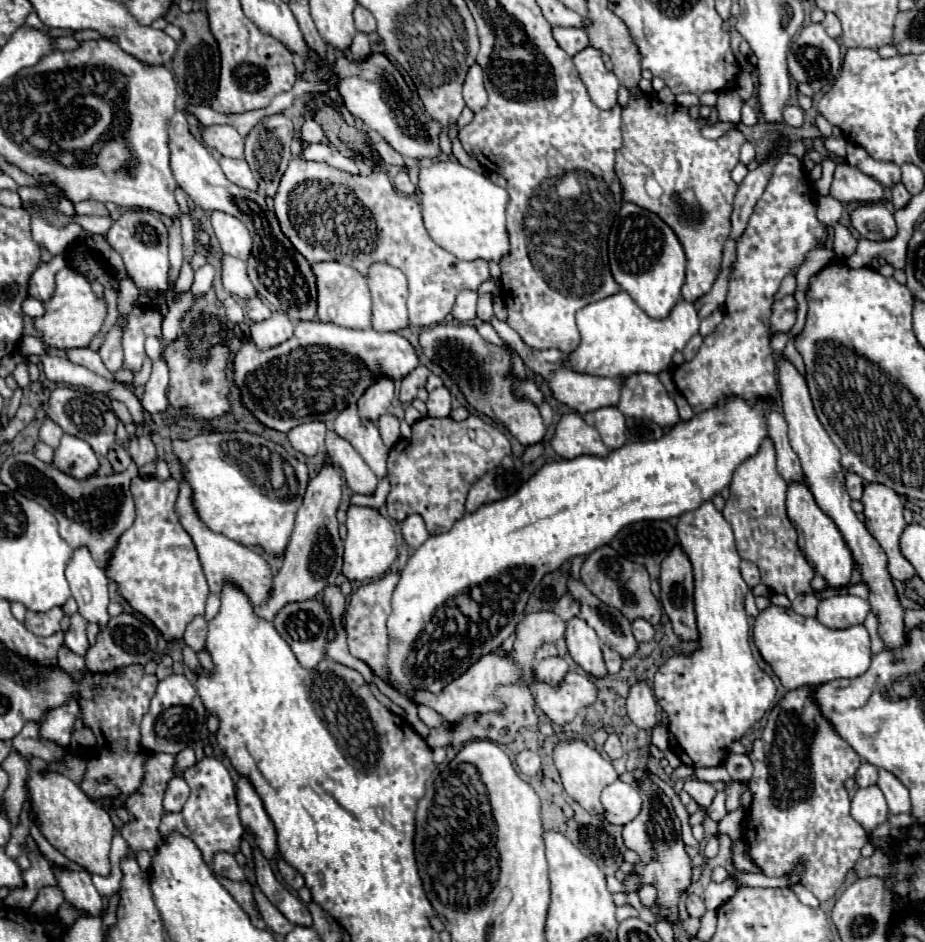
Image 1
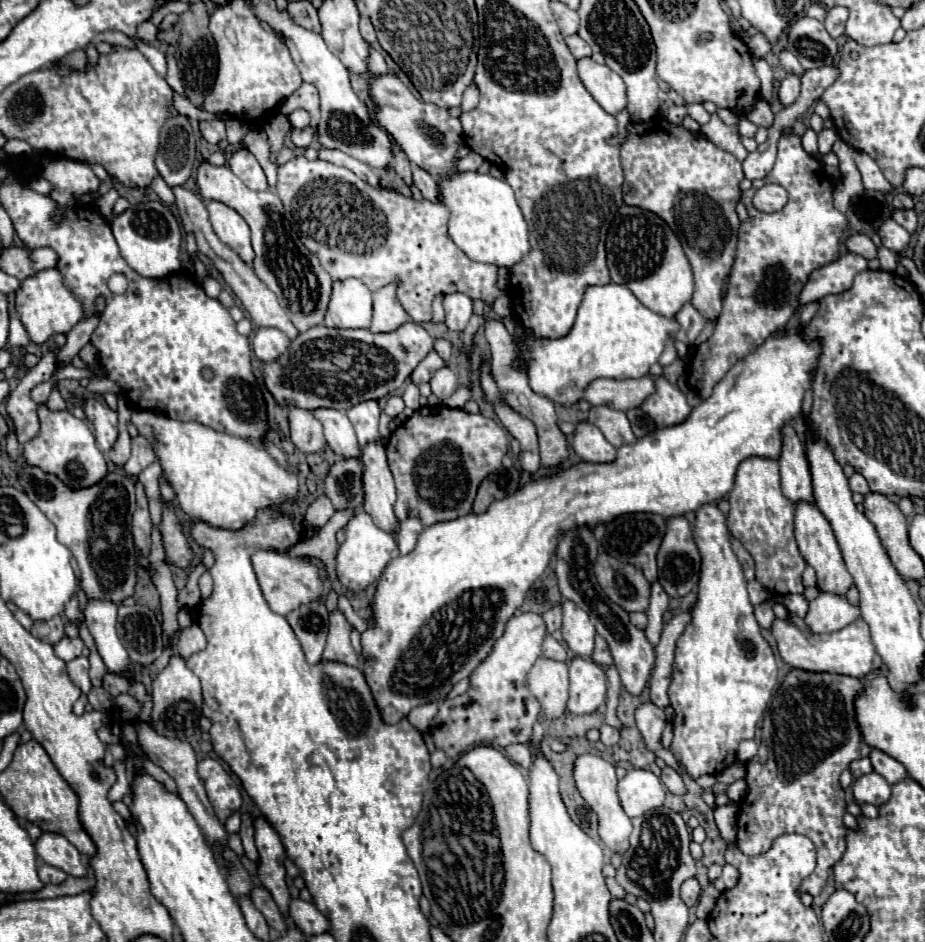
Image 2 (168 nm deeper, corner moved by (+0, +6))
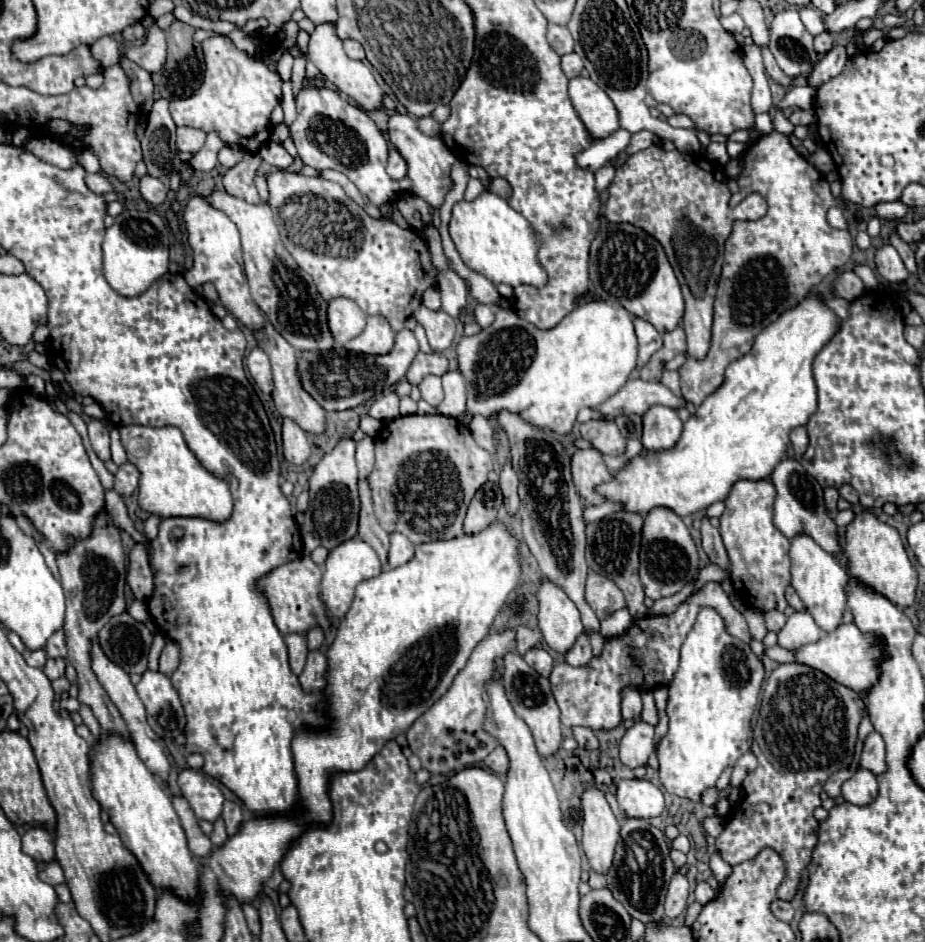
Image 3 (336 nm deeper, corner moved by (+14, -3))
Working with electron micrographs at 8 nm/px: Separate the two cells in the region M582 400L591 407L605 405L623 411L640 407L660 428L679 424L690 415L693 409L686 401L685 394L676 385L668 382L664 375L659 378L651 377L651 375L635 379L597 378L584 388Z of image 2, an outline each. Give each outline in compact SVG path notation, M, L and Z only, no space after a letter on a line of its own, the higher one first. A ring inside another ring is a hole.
M654 377L597 378L584 388L582 400L591 407L605 405L616 410L628 411L639 407L655 391Z
M664 375L654 378L654 385L655 391L639 406L642 411L660 428L684 421L693 409L686 401L685 394L668 382Z

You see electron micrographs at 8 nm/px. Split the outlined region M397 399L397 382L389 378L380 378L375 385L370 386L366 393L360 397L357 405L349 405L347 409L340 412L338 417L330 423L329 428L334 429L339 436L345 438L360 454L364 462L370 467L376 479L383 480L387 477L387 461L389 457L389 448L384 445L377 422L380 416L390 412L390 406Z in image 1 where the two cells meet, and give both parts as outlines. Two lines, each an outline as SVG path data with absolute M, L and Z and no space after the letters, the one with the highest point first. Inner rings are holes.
M380 378L370 386L357 402L357 413L364 421L377 423L380 416L390 412L390 406L397 399L397 382Z
M350 404L340 412L329 428L352 444L378 481L387 477L389 448L384 445L377 423L360 418L357 405Z

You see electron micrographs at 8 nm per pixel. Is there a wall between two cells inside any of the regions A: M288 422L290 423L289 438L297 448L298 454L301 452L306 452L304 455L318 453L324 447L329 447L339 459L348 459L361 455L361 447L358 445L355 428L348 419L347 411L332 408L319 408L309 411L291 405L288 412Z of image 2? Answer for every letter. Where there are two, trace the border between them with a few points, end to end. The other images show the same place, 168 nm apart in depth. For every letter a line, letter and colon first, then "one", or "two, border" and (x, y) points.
A: two, border (312, 411), (311, 413), (321, 424), (327, 446)

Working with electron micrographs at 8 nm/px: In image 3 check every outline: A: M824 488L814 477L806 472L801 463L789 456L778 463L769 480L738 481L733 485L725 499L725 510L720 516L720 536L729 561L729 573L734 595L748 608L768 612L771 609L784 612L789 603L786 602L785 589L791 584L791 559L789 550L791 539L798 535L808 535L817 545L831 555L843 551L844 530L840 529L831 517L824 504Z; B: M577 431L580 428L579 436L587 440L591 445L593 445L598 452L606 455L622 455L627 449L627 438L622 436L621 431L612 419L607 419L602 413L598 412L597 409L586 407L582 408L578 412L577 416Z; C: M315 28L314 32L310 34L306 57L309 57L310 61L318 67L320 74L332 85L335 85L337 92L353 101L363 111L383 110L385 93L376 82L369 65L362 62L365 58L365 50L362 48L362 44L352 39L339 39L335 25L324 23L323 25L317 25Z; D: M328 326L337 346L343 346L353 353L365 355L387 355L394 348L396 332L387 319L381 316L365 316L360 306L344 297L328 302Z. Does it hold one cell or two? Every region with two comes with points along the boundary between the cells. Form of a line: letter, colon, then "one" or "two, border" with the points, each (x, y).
A: two, border (769, 479), (775, 489), (775, 497), (772, 504), (772, 522), (790, 540)
B: two, border (607, 419), (590, 419), (578, 424)
C: two, border (343, 40), (343, 50), (351, 58), (361, 61)
D: two, border (367, 316), (362, 330), (343, 346)

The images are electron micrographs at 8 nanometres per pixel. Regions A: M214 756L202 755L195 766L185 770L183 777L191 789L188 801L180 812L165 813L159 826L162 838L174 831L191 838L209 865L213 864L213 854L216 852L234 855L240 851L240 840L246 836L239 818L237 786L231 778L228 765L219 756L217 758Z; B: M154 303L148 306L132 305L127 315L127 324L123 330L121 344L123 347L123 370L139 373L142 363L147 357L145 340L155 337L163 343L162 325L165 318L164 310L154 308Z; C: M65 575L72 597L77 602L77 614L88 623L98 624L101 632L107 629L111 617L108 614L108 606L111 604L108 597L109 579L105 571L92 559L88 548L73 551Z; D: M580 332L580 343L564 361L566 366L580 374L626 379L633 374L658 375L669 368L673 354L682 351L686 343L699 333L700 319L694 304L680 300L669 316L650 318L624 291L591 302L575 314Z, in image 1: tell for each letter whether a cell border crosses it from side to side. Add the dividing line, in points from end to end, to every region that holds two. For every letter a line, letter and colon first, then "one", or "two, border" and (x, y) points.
A: one
B: one
C: one
D: one

